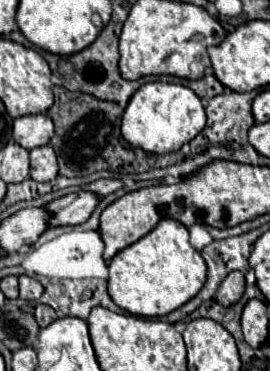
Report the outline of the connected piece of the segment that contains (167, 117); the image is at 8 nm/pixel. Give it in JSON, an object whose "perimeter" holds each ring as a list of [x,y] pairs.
{"perimeter":[[[153,81],[141,85],[137,93],[129,99],[129,105],[123,113],[121,135],[133,147],[139,147],[147,153],[163,155],[179,151],[183,143],[189,143],[193,137],[197,137],[203,131],[205,121],[207,117],[201,99],[189,87]]]}

